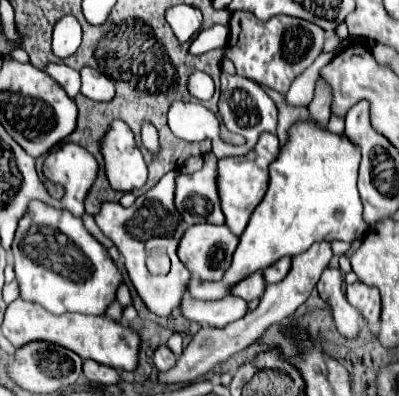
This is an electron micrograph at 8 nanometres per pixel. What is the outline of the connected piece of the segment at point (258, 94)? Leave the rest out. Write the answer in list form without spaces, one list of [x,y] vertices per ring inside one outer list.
[[[221,73],[219,113],[221,113],[221,119],[227,125],[229,131],[245,137],[245,145],[227,145],[227,143],[221,143],[221,141],[213,143],[213,153],[217,155],[217,159],[243,155],[243,153],[251,151],[251,147],[257,143],[261,133],[275,133],[275,127],[277,127],[277,107],[275,107],[273,99],[265,93],[265,89],[259,83],[255,83],[247,77],[239,77],[239,75]]]

